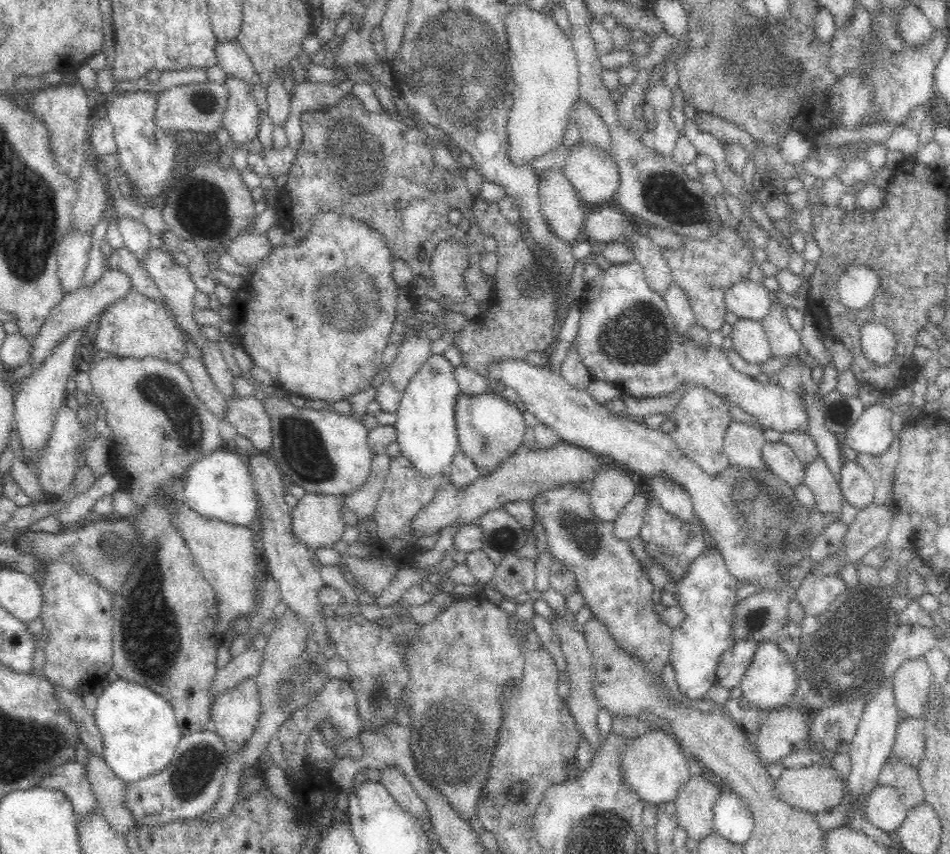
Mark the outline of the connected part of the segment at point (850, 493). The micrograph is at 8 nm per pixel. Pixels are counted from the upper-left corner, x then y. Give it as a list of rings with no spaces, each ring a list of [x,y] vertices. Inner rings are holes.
[[[844,461],[839,487],[843,500],[854,508],[866,508],[872,503],[875,485],[866,470],[857,461]]]

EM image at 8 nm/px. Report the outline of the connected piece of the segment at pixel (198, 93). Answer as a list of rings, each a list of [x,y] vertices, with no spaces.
[[[210,81],[180,85],[160,92],[155,108],[155,125],[160,130],[178,130],[193,134],[212,134],[222,126],[228,93],[224,84]]]

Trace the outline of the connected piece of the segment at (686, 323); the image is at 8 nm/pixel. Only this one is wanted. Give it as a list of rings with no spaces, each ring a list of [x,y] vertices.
[[[673,280],[662,297],[674,319],[676,331],[680,333],[680,337],[685,337],[689,334],[690,325],[695,321],[688,293],[682,291],[682,287]]]

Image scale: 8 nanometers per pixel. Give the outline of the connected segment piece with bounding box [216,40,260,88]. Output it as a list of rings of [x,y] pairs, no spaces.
[[[237,40],[218,42],[216,59],[218,60],[217,65],[224,70],[227,76],[242,79],[250,85],[250,88],[260,84],[258,73]]]

